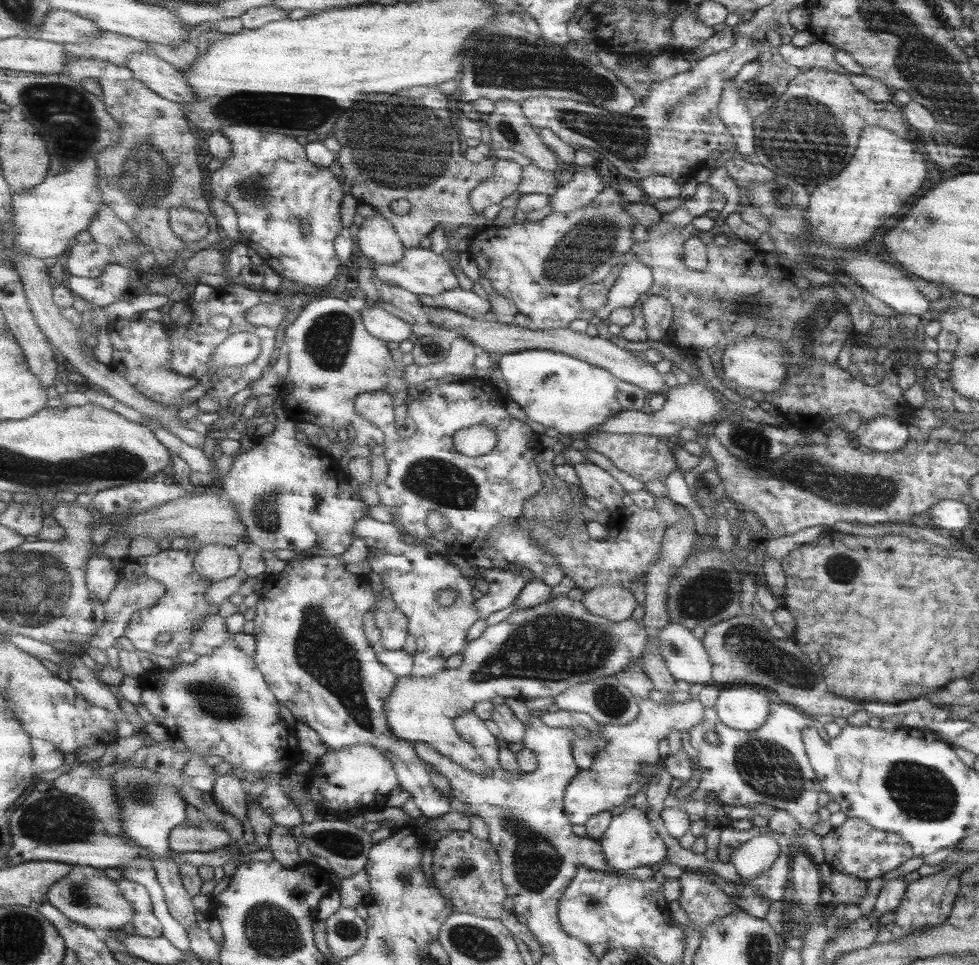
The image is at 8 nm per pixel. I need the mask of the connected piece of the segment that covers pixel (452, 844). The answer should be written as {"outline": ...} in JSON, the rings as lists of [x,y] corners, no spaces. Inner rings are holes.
{"outline":[[[449,832],[437,842],[431,868],[439,892],[455,904],[455,912],[467,912],[499,922],[515,916],[513,910],[505,908],[509,892],[501,876],[501,856],[489,840],[479,840],[471,832]]]}

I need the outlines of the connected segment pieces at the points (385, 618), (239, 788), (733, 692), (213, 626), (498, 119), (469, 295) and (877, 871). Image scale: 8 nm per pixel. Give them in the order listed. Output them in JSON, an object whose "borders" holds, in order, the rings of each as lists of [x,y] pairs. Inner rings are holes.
{"borders":[[[[393,598],[379,600],[379,606],[373,610],[377,614],[377,626],[383,632],[383,646],[387,650],[403,650],[407,636],[411,636],[411,620],[403,610],[397,608]]],[[[227,772],[215,784],[213,796],[217,804],[225,810],[225,814],[233,814],[241,824],[249,822],[249,802],[245,782],[237,776],[237,772]]],[[[743,686],[721,690],[713,708],[725,726],[741,732],[753,732],[767,720],[771,704],[773,700],[767,692]]],[[[209,616],[205,622],[201,622],[201,626],[195,630],[195,638],[193,638],[193,652],[203,658],[203,656],[211,656],[215,652],[219,652],[221,646],[225,646],[229,640],[233,638],[229,626],[227,626],[227,618],[223,616]]],[[[499,100],[491,114],[483,120],[491,130],[491,140],[501,144],[501,148],[521,152],[529,156],[537,168],[547,172],[557,172],[557,156],[551,148],[547,148],[541,138],[539,130],[533,128],[531,120],[527,118],[521,102],[513,100]]],[[[455,288],[445,294],[439,294],[435,300],[445,310],[455,310],[455,312],[469,314],[475,318],[485,318],[485,314],[493,308],[493,304],[489,300],[473,294],[471,290],[463,290],[463,288]]],[[[847,818],[841,826],[833,828],[827,836],[823,836],[821,848],[823,848],[825,864],[829,866],[831,872],[851,876],[851,878],[863,880],[863,882],[899,874],[899,866],[905,860],[913,858],[911,846],[897,832],[873,830],[869,824],[865,824],[857,818]]]]}

